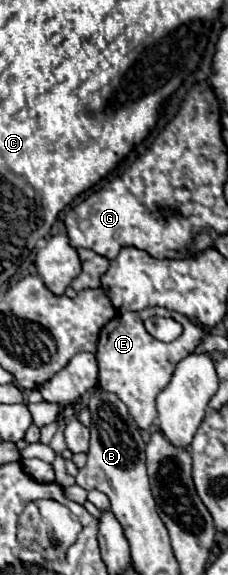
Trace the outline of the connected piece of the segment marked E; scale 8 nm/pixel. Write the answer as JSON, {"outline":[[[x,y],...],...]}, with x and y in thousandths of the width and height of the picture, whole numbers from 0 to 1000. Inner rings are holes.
{"outline":[[[632,536],[614,543],[544,543],[509,546],[447,574],[439,574],[439,591],[430,591],[430,640],[439,640],[439,657],[430,668],[465,682],[500,682],[570,713],[570,723],[596,730],[614,744],[667,741],[684,727],[684,689],[719,668],[737,668],[737,654],[754,650],[754,640],[772,637],[772,626],[798,626],[825,619],[825,612],[851,612],[851,605],[895,591],[912,581],[904,570],[833,560],[807,546],[728,539],[728,536]],[[658,550],[746,550],[772,560],[807,567],[807,577],[781,591],[763,595],[693,595],[667,588],[623,557]]]}

